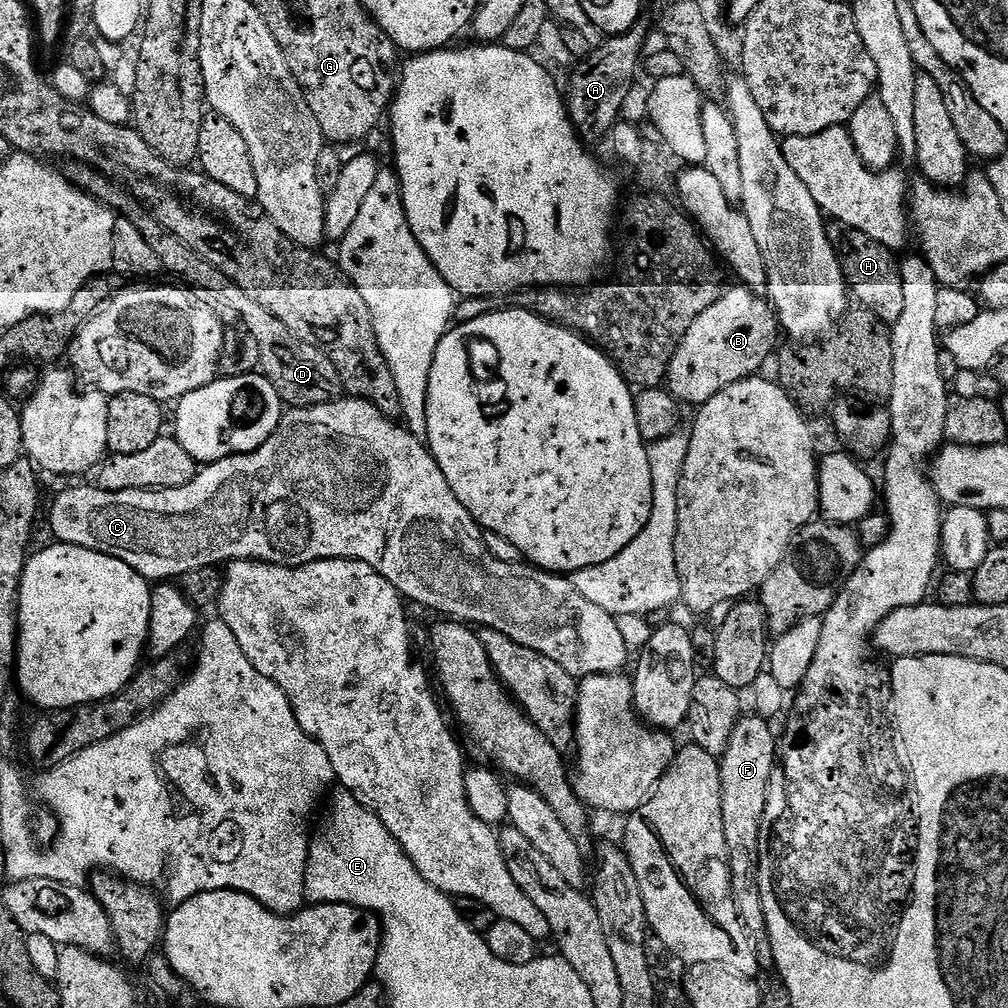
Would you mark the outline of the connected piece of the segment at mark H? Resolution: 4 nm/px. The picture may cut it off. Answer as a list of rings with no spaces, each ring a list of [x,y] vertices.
[[[829,223],[827,230],[832,249],[840,259],[844,282],[848,285],[855,303],[873,312],[884,324],[889,326],[896,324],[898,318],[902,318],[902,309],[906,307],[902,295],[900,260],[897,253],[891,248],[882,246],[882,242],[874,242],[870,234],[862,234],[862,230],[854,230],[845,224]]]

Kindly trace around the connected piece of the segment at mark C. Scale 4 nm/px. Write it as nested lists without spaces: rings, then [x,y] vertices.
[[[355,398],[332,400],[328,404],[319,404],[309,408],[294,408],[285,411],[280,425],[266,438],[258,450],[247,452],[241,456],[227,456],[216,460],[213,464],[205,464],[197,471],[196,477],[186,486],[177,488],[143,488],[142,490],[118,490],[111,492],[99,486],[93,488],[68,488],[56,496],[52,504],[52,513],[48,516],[48,524],[57,541],[70,546],[82,546],[86,550],[94,550],[106,554],[110,558],[118,558],[126,562],[149,582],[168,582],[190,574],[190,570],[204,570],[227,566],[233,560],[261,560],[267,564],[277,564],[287,568],[306,566],[319,560],[357,560],[366,562],[366,566],[374,566],[390,586],[399,590],[405,601],[421,604],[424,608],[433,608],[444,618],[461,621],[469,626],[479,626],[498,630],[498,634],[506,634],[518,646],[526,646],[530,650],[538,650],[538,654],[546,654],[553,662],[558,662],[562,670],[572,676],[583,678],[598,674],[620,674],[625,671],[624,663],[630,659],[626,642],[622,642],[622,634],[618,631],[616,617],[611,616],[602,606],[594,606],[587,598],[582,598],[578,590],[574,590],[571,579],[554,572],[545,572],[527,562],[502,562],[490,550],[484,541],[485,531],[476,523],[475,518],[454,498],[454,490],[450,490],[450,482],[446,482],[446,474],[438,466],[438,462],[429,452],[427,443],[421,437],[409,432],[407,427],[396,425],[395,419],[386,417],[370,402]]]

